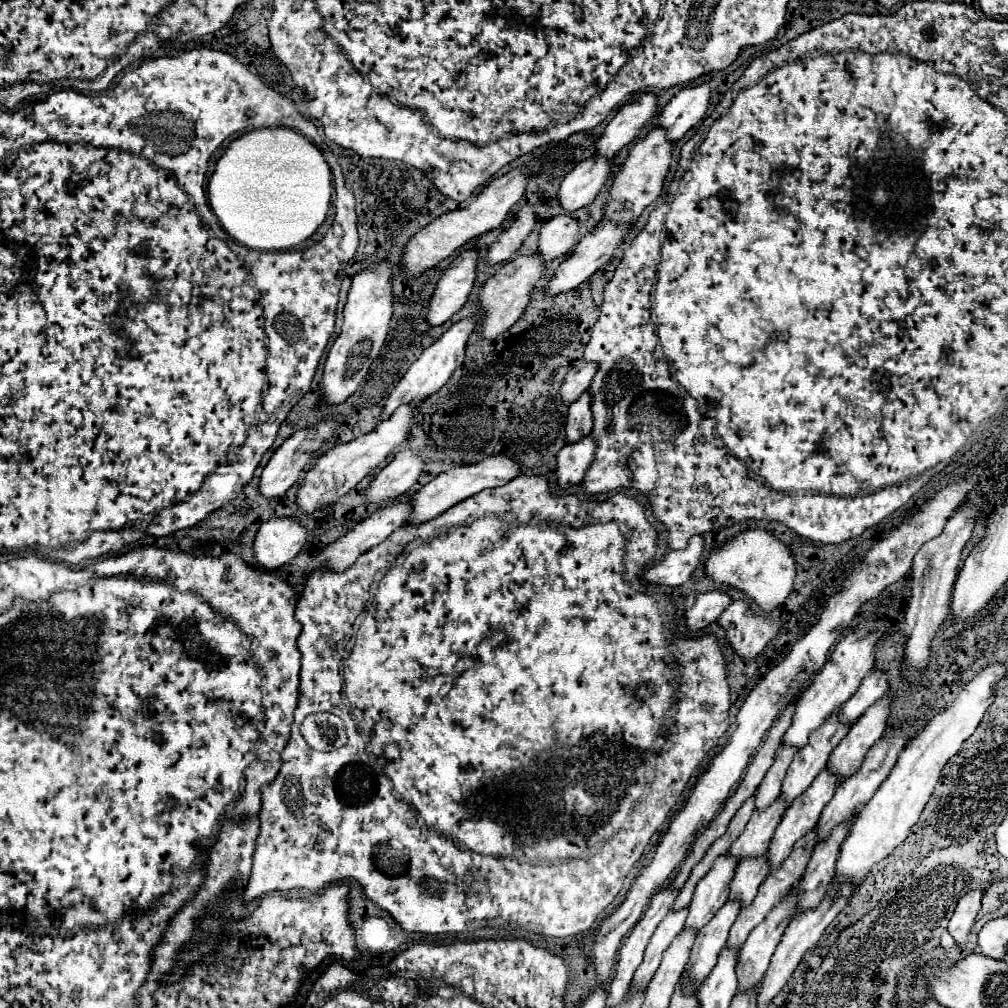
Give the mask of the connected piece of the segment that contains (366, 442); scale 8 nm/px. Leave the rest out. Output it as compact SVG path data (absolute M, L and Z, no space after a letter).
M401 406L389 420L381 422L379 426L375 426L375 430L371 430L369 434L347 442L347 444L335 444L333 448L329 448L325 454L321 454L307 470L299 490L297 490L297 506L303 514L311 514L317 508L323 508L327 504L333 504L335 500L339 500L343 494L347 494L351 488L355 488L365 474L373 472L389 452L393 452L409 434L413 416L417 414L415 406Z

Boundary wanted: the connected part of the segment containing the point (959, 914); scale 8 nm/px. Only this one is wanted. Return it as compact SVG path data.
M971 890L955 906L955 912L949 920L949 932L957 944L967 942L971 926L975 924L975 916L981 908L981 894L983 894L983 890Z

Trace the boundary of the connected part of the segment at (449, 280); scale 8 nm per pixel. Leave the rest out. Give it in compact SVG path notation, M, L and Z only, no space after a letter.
M475 248L463 250L455 256L455 260L449 264L441 280L437 282L435 292L429 300L427 324L439 326L461 310L475 282L475 266L477 266Z

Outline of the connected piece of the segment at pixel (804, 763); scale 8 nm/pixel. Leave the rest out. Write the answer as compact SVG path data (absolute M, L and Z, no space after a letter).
M833 712L833 716L829 716L829 720L825 720L825 724L821 724L813 736L809 736L805 748L793 756L793 762L783 780L781 798L787 804L801 796L801 792L805 792L815 776L827 766L829 754L845 738L847 732L849 728L845 728L845 724L837 724L837 712Z

